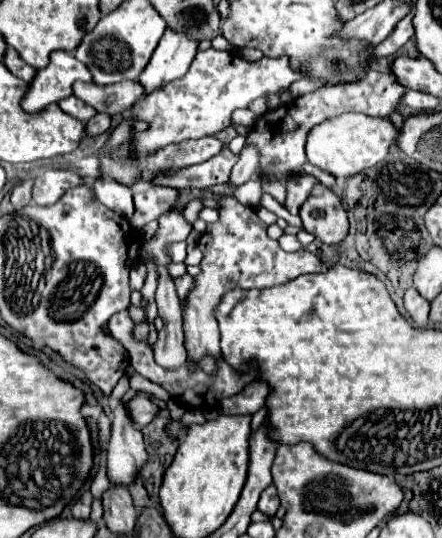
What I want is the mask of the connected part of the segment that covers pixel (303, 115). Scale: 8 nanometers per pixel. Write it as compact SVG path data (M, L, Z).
M370 70L366 76L354 82L342 82L328 88L320 88L312 94L294 98L290 104L282 104L276 110L260 116L258 122L252 126L246 142L256 144L260 148L260 168L268 170L268 174L284 182L288 174L302 170L302 164L306 162L304 154L306 134L314 124L320 124L322 120L334 118L344 112L362 112L366 116L382 116L382 118L390 116L396 110L402 92L404 86L400 86L396 78L392 78L392 74Z

